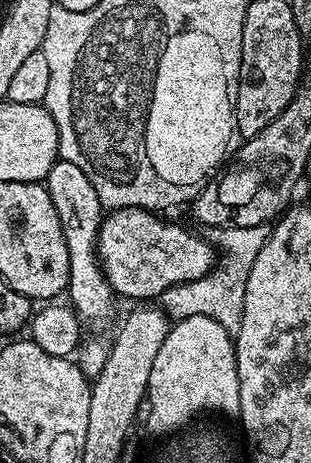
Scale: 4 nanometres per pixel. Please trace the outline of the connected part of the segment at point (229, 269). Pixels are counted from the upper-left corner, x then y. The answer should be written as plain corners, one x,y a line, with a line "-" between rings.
267,225
262,226
213,226
207,231
206,237
217,251
224,253
224,259
217,261
213,265
212,271
206,276
202,276
193,282
187,282
181,286
175,286
167,290
162,295
162,309
169,319
179,320
190,316
210,316
222,324
230,332
235,332
242,324
242,308
244,307
244,297
246,296
246,276
250,276
250,268
262,248
266,244
270,233

